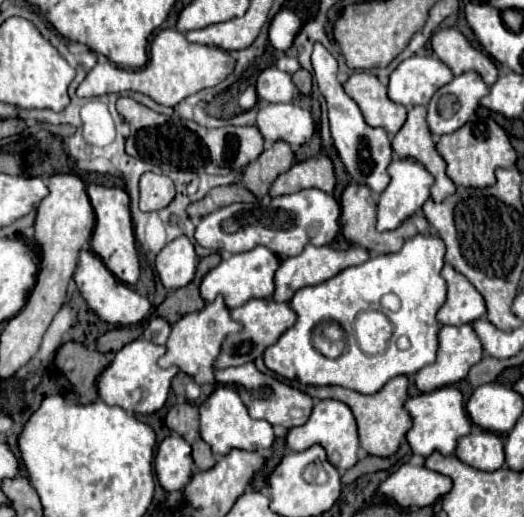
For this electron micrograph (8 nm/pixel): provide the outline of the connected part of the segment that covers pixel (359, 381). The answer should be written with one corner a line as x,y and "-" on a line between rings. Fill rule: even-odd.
415,235
413,239
405,241
401,251
397,253
373,255
363,265
349,267
319,285
299,289
289,301
289,307
297,313
297,321
273,345
265,349
265,365
277,375
301,381
303,385
341,385
365,395
377,393
389,379
397,375
413,375
425,365
431,365
437,353
439,331
435,313
445,303
447,291
445,279
441,277
443,257
445,245
437,235
-
367,309
385,313
393,325
393,335
389,339
387,351
375,357
365,357
359,345
351,345
353,319
359,311
-
327,321
341,323
349,337
347,351
337,359
323,357
311,345
313,329
-
403,337
409,341
409,345
405,349
399,349
397,341
401,341

